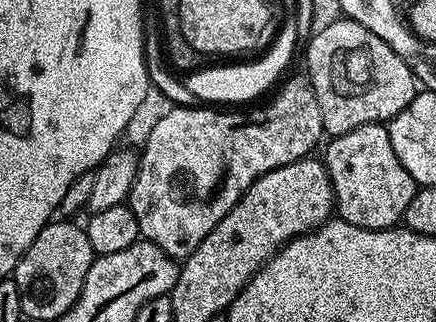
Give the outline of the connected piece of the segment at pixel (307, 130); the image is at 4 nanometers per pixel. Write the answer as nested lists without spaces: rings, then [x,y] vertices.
[[[308,75],[293,77],[266,105],[249,109],[246,113],[233,113],[225,117],[224,108],[197,107],[181,109],[175,107],[147,135],[145,144],[140,146],[137,163],[137,177],[129,192],[128,206],[139,223],[144,240],[159,247],[174,259],[184,259],[207,239],[211,230],[222,221],[239,203],[251,183],[255,183],[267,171],[275,171],[287,163],[310,156],[317,140],[323,137],[323,115],[319,115],[319,99],[311,87]]]

